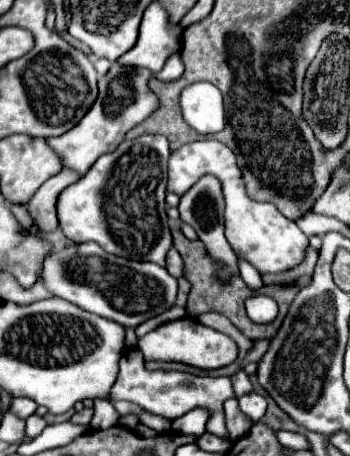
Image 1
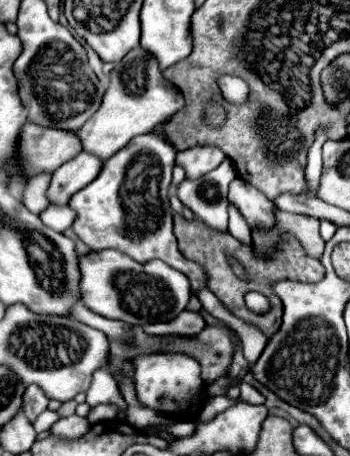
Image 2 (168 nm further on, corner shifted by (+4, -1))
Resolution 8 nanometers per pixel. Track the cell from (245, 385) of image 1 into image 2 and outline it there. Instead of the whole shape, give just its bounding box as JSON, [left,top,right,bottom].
[240,383,264,403]

